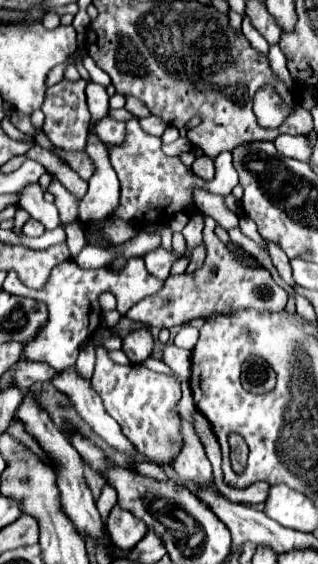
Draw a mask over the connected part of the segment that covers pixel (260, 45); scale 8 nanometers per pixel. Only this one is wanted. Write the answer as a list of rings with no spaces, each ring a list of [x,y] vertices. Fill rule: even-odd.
[[[247,18],[243,20],[243,34],[249,40],[249,44],[251,44],[253,50],[257,50],[259,54],[267,54],[269,52],[269,44],[263,40],[263,36],[259,36],[259,32],[255,32],[255,28],[249,26]]]

